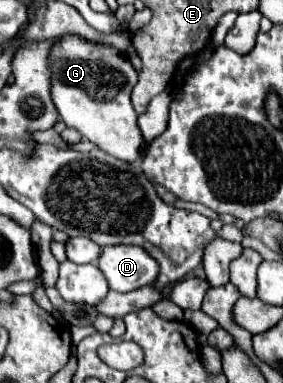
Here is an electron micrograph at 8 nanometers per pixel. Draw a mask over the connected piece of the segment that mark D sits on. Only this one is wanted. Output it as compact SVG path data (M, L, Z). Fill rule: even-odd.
M138 245L104 247L98 267L106 275L110 289L120 293L154 283L160 271L156 259Z

